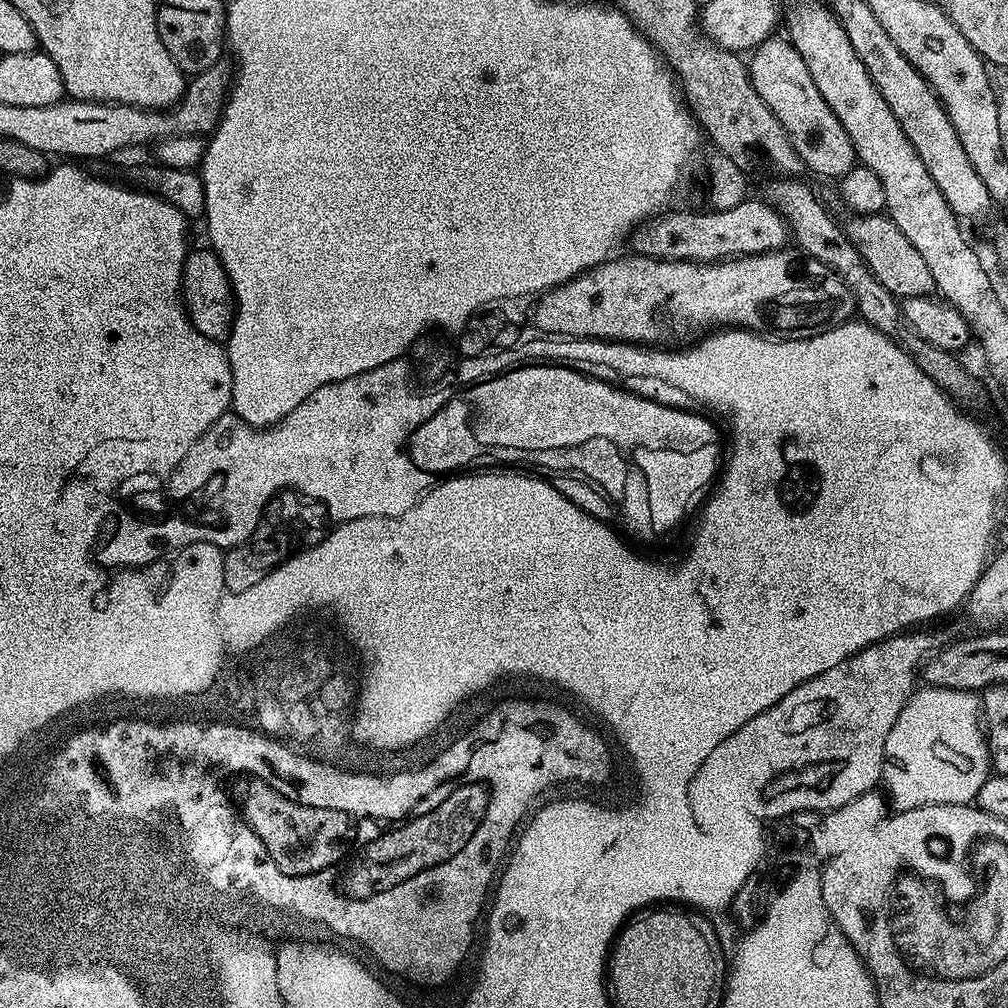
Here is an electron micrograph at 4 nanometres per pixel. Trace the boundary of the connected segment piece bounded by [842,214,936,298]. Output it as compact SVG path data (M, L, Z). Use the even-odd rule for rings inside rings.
M856 214L853 220L843 221L842 227L849 242L855 246L876 281L897 298L927 296L935 289L934 274L922 259L922 254L902 234L900 227L884 214Z

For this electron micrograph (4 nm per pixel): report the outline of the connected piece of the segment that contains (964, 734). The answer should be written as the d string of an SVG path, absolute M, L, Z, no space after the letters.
M931 686L913 691L886 738L884 758L889 757L896 760L896 768L887 768L888 776L882 784L888 788L893 809L905 812L927 804L975 801L978 790L990 775L981 697L974 692Z

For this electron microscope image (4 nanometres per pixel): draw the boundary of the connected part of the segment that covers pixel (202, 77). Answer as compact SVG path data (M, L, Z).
M221 58L209 70L195 73L184 89L175 110L143 109L126 107L125 110L125 144L128 148L140 144L164 141L173 136L206 136L214 132L216 124L224 110L227 91L231 85L232 66L227 59Z

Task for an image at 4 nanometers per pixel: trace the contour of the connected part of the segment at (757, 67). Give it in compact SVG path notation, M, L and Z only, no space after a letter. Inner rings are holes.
M776 39L762 41L751 53L752 60L747 61L748 77L752 79L754 90L758 98L770 106L774 118L778 118L805 169L820 176L842 178L858 164L850 134L846 134L834 110L826 106L826 98L818 94L818 86L814 86L814 78L810 78L810 70L806 70L802 54L798 54L791 40Z

